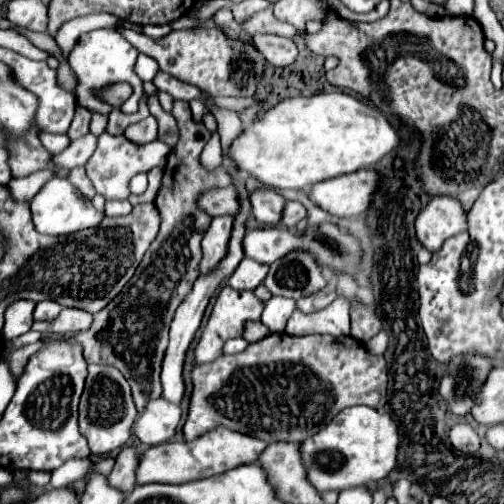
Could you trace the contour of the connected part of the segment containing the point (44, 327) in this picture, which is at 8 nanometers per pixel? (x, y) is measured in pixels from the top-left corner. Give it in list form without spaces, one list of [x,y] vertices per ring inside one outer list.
[[[62,309],[62,313],[54,321],[36,321],[34,331],[44,335],[72,335],[84,331],[92,325],[92,315],[80,309]]]

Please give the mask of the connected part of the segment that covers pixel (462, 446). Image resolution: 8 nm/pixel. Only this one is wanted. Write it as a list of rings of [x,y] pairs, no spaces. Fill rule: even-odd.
[[[458,423],[450,429],[448,433],[450,443],[454,449],[462,451],[462,453],[476,453],[480,447],[480,437],[476,435],[476,431],[468,425],[468,423]]]

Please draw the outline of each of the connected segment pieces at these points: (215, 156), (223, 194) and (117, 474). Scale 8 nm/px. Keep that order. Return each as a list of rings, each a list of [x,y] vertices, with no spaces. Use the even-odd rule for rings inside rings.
[[[218,131],[212,133],[210,141],[206,143],[204,151],[202,151],[202,163],[208,167],[208,169],[214,169],[218,165],[222,165],[222,151],[220,151],[220,137],[218,137]]]
[[[234,187],[204,191],[198,197],[196,203],[210,217],[216,217],[216,215],[236,215],[236,211],[238,211],[238,199],[236,199]]]
[[[124,447],[118,457],[112,473],[108,475],[108,481],[112,487],[130,493],[136,485],[136,465],[140,463],[136,447]]]

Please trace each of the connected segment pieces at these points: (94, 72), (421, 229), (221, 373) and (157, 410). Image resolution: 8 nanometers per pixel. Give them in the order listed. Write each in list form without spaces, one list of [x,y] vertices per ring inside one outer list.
[[[96,29],[96,31],[90,31],[90,33],[84,33],[78,43],[74,45],[74,49],[70,51],[68,55],[68,63],[70,63],[70,69],[74,71],[76,75],[76,99],[78,99],[78,105],[86,107],[88,111],[92,113],[100,113],[100,115],[108,115],[112,111],[112,107],[108,103],[102,103],[100,99],[96,99],[92,95],[92,89],[100,89],[100,87],[106,87],[110,83],[118,83],[118,81],[124,81],[124,83],[130,83],[134,93],[130,95],[128,101],[122,103],[120,111],[122,113],[136,113],[138,111],[138,103],[140,99],[144,97],[144,87],[142,87],[142,79],[136,75],[134,71],[134,65],[136,65],[136,59],[138,59],[140,51],[136,51],[136,47],[132,47],[120,33],[114,33],[110,29]]]
[[[432,197],[416,217],[416,235],[434,253],[448,237],[468,231],[466,215],[464,205],[456,197]]]
[[[270,333],[262,341],[250,343],[244,353],[224,355],[214,363],[192,369],[192,397],[188,407],[188,417],[184,423],[184,439],[192,441],[212,427],[224,425],[232,431],[244,435],[254,435],[266,443],[276,441],[296,441],[316,435],[326,427],[342,409],[354,405],[368,405],[382,409],[386,405],[388,387],[388,367],[382,355],[364,353],[364,347],[350,337],[332,335],[304,335],[292,337],[288,333]]]
[[[158,397],[144,405],[144,411],[134,421],[134,435],[146,445],[168,441],[180,423],[180,407]]]

